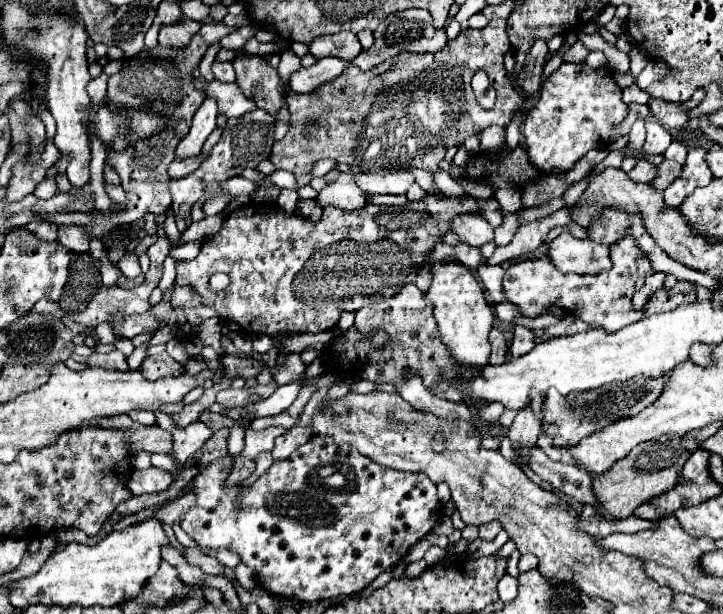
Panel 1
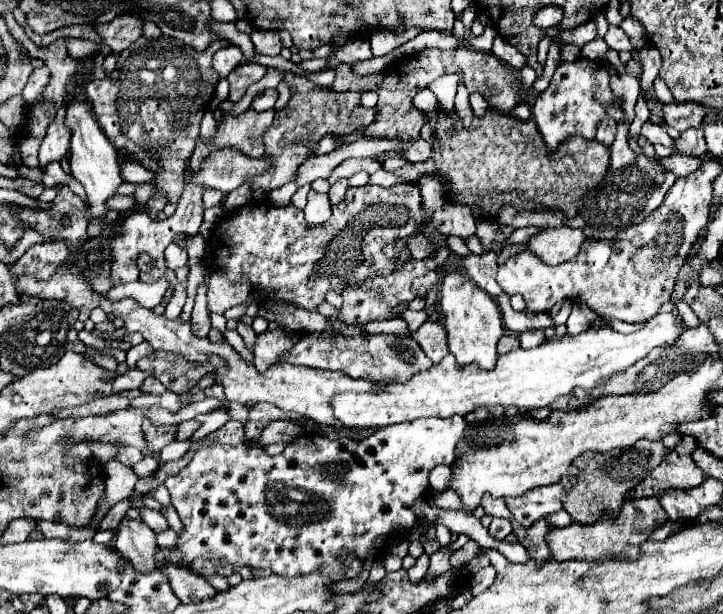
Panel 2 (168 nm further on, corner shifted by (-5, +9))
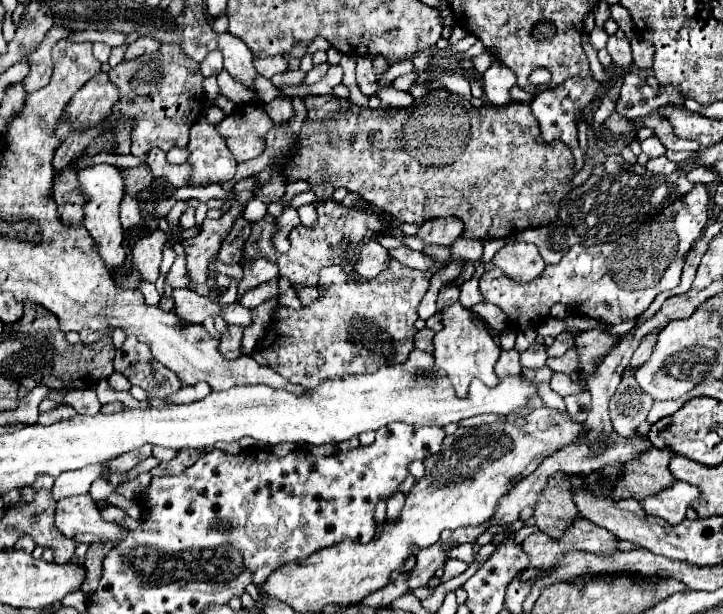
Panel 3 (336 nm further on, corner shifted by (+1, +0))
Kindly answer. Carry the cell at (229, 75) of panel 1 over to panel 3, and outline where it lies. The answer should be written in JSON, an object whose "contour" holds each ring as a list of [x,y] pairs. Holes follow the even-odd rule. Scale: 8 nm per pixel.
{"contour":[[[208,54],[208,58],[200,64],[200,72],[204,78],[218,76],[222,70],[222,54]]]}

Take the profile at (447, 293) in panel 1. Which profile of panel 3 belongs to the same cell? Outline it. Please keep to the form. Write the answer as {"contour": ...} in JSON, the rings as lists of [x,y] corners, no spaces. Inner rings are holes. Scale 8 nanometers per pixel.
{"contour":[[[460,302],[452,304],[444,312],[444,330],[436,332],[434,336],[434,358],[436,366],[442,366],[444,372],[450,376],[456,394],[468,396],[468,386],[474,378],[480,378],[486,386],[496,386],[498,376],[494,372],[494,364],[500,356],[500,346],[494,342],[486,324],[470,310],[462,308]]]}

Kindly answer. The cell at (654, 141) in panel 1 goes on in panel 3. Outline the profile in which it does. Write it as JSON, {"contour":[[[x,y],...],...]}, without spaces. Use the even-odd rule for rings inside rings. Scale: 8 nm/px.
{"contour":[[[650,136],[648,140],[642,142],[642,152],[646,152],[648,158],[658,158],[666,154],[666,148],[662,146],[662,142],[656,136]]]}

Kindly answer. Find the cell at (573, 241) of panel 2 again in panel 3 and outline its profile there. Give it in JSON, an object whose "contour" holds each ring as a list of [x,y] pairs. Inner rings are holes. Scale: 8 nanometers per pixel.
{"contour":[[[526,242],[506,244],[494,254],[492,264],[516,282],[530,282],[544,270],[544,260],[538,254],[538,248]]]}

